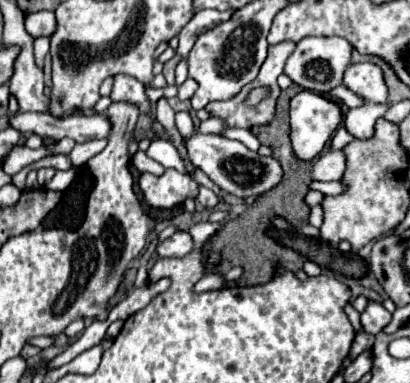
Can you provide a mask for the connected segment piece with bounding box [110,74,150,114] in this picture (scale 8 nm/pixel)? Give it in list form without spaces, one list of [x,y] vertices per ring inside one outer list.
[[[126,74],[116,76],[114,78],[114,92],[110,94],[110,98],[112,98],[112,102],[136,104],[136,108],[140,108],[140,114],[150,112],[150,102],[144,94],[144,84],[140,84],[132,76],[126,76]]]

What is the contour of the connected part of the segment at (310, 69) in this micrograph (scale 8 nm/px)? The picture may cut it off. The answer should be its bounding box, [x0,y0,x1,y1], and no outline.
[284,38,352,94]

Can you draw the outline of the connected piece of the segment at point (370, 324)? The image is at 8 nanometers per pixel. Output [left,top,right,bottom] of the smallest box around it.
[360,302,392,334]

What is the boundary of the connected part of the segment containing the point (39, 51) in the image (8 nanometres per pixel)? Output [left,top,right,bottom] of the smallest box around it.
[34,36,48,68]

